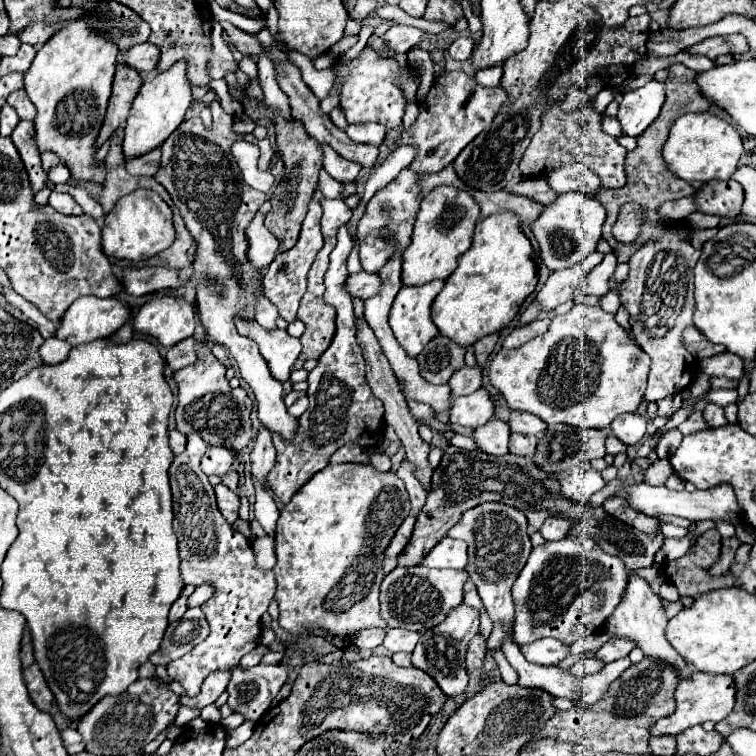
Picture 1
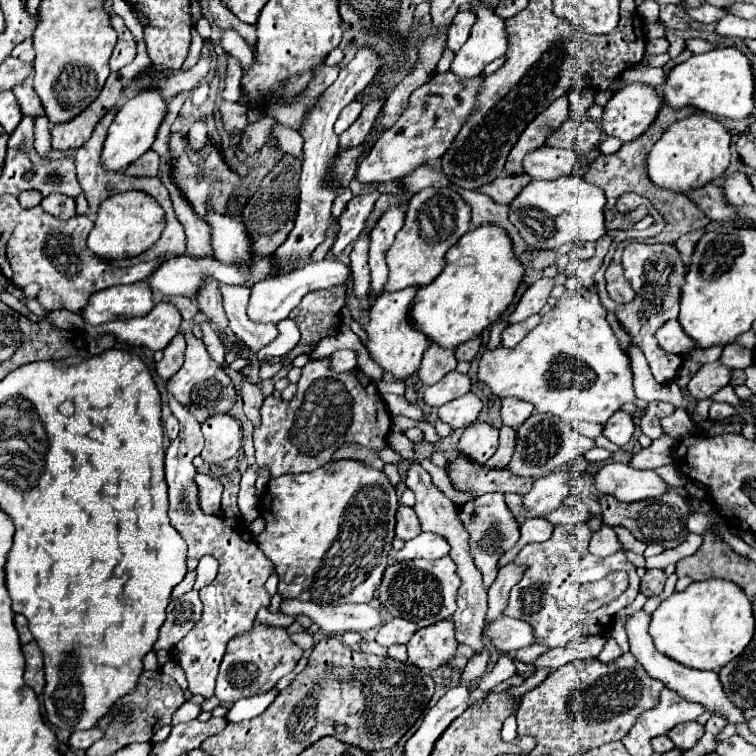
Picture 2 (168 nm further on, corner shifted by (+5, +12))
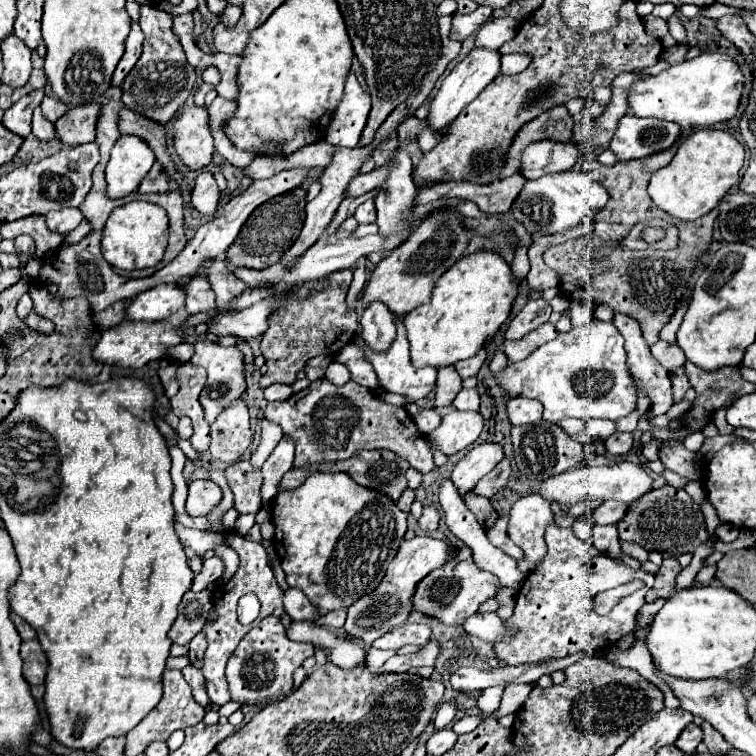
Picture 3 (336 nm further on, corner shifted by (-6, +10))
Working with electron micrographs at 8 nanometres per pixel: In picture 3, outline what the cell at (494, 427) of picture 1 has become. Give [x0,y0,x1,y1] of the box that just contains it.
[450,444,504,496]

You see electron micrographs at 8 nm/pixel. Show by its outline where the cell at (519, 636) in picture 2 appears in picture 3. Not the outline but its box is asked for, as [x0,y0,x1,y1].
[464,612,504,642]

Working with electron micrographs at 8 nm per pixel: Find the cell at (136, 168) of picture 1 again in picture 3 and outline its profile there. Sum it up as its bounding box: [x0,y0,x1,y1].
[138,162,168,194]

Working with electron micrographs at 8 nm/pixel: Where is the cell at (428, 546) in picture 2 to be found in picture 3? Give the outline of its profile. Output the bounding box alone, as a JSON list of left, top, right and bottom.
[342,536,452,644]

